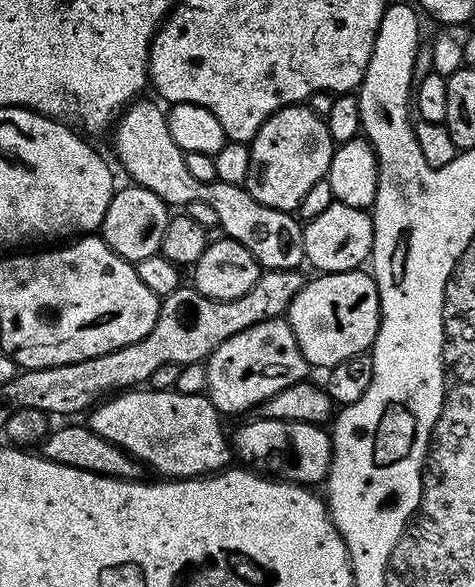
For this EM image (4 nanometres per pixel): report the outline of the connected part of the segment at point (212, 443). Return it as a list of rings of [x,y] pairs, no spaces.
[[[128,389],[122,393],[112,394],[104,398],[90,412],[91,420],[89,426],[97,437],[105,437],[105,441],[113,441],[122,451],[128,451],[140,464],[152,467],[160,471],[160,476],[167,479],[198,479],[205,475],[214,475],[216,471],[225,471],[233,463],[233,447],[229,442],[229,435],[223,432],[219,424],[221,415],[210,405],[195,407],[190,411],[187,407],[179,407],[181,396],[179,392],[172,389],[161,391],[150,389]]]

